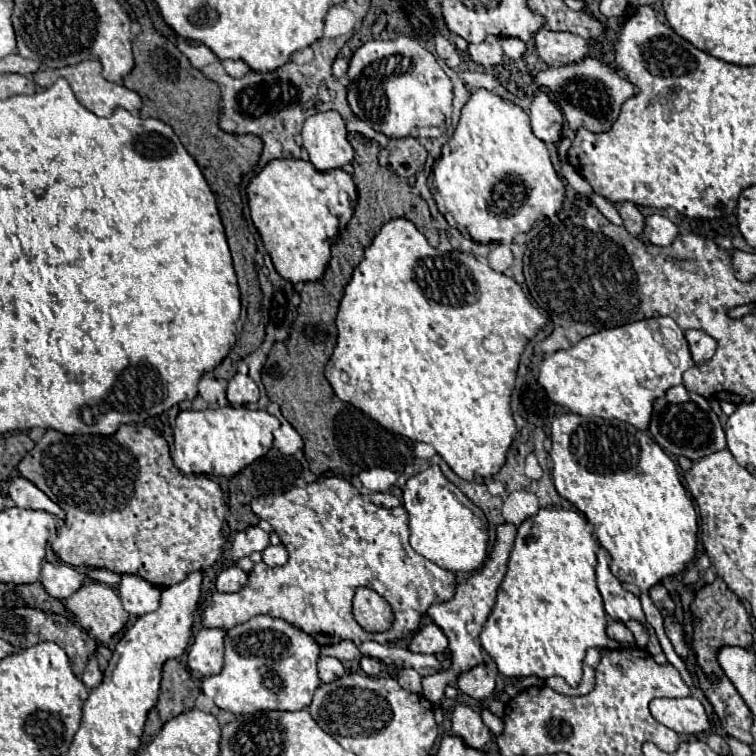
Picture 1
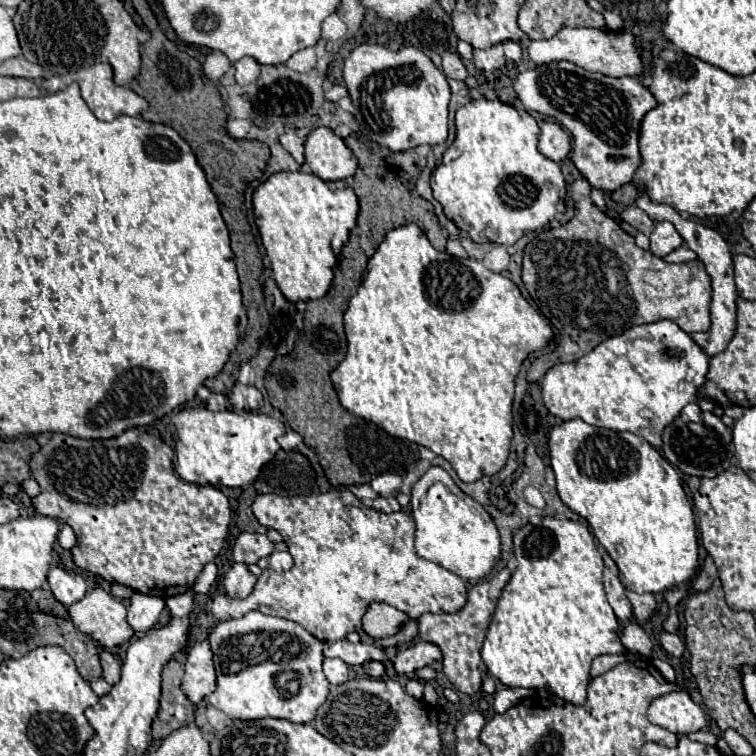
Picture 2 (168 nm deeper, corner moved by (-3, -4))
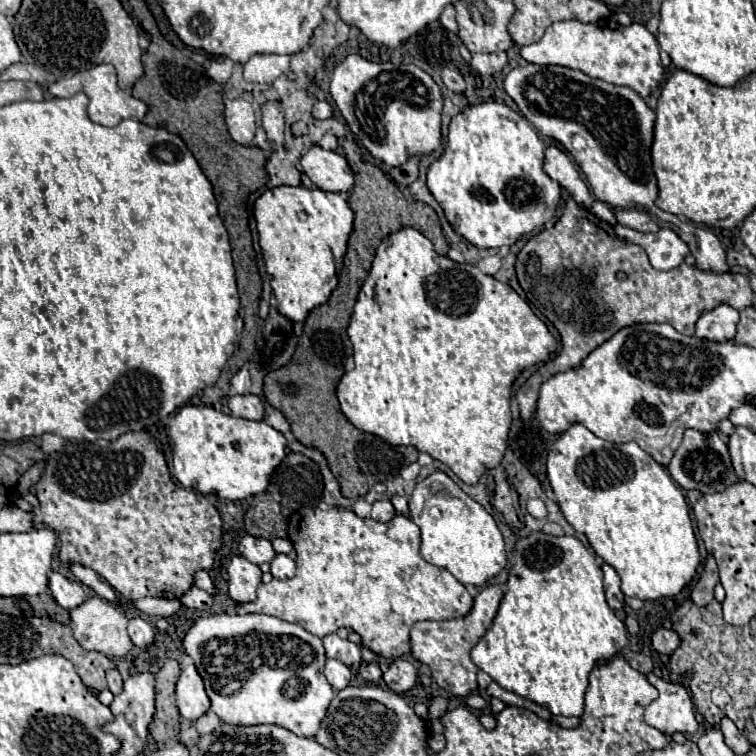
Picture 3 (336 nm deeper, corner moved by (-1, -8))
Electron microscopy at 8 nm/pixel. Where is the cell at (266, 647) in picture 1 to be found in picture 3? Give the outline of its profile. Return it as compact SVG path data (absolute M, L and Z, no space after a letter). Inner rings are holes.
M214 614L200 618L186 634L184 648L198 666L204 678L208 698L212 702L212 712L226 720L226 724L278 724L298 736L316 736L320 722L334 696L332 686L324 676L324 646L322 640L298 624L284 622L266 614Z

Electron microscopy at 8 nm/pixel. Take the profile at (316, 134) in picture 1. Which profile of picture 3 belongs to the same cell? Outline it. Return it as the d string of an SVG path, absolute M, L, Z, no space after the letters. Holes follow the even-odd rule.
M314 144L300 160L302 172L312 180L314 186L326 192L348 192L354 184L354 172L346 158L338 152L324 150Z

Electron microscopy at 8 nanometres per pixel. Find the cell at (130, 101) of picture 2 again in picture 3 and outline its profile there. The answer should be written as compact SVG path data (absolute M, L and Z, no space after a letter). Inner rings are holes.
M98 64L98 66L90 68L90 70L76 72L70 78L56 80L54 84L48 86L48 92L52 96L58 96L58 98L72 96L74 92L84 92L88 96L88 100L90 100L88 102L88 116L90 116L90 120L96 122L96 124L102 124L102 126L116 126L124 118L142 120L144 114L146 114L146 110L148 110L142 100L136 100L134 96L130 96L128 92L124 92L122 88L118 88L118 84L116 84L116 70L110 64Z

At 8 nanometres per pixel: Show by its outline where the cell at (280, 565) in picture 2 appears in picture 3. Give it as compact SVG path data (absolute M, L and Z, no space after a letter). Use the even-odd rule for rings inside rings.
M276 554L272 558L272 562L270 562L270 572L278 580L292 578L294 576L294 570L296 570L296 564L294 564L294 560L288 554Z

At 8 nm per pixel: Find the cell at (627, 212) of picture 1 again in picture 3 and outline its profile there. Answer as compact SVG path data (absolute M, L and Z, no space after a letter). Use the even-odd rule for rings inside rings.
M618 210L616 212L616 220L632 230L638 232L658 232L658 224L648 216L648 212L640 212L640 210Z

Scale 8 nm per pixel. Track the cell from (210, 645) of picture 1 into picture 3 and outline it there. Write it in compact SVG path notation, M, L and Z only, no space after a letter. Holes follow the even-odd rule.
M194 664L182 670L176 684L176 698L178 698L178 710L186 720L198 720L202 714L208 712L210 700L204 690L202 676L198 674Z

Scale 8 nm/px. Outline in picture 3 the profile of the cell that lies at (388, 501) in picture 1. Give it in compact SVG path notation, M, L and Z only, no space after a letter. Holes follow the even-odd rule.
M378 500L372 504L372 518L378 522L388 522L396 516L396 510L390 500Z

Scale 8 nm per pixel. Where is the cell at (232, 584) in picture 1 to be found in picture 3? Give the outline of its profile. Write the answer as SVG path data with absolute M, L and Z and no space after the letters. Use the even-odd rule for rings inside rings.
M234 556L228 566L228 596L238 602L254 602L256 588L260 584L260 568L248 562L244 556Z

